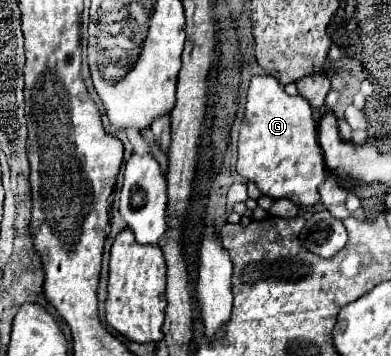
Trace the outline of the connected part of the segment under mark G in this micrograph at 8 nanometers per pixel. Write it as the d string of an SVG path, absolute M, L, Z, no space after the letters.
M255 75L247 95L247 113L239 133L237 173L253 181L271 199L289 199L295 205L315 205L317 187L327 179L323 151L317 141L317 125L307 99L287 95L273 75Z

